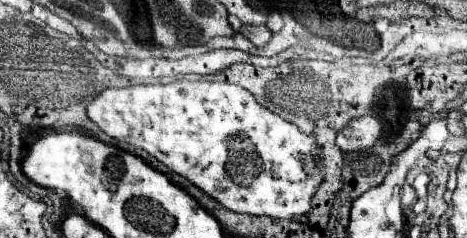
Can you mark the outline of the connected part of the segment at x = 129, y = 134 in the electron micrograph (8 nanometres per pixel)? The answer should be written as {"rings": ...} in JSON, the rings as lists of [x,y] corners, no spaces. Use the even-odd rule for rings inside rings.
{"rings":[[[176,80],[176,82],[168,82],[168,84],[150,84],[150,86],[128,86],[128,88],[106,88],[102,94],[98,94],[90,104],[88,104],[88,118],[108,136],[120,140],[120,142],[128,142],[136,148],[142,148],[146,152],[150,152],[154,158],[158,158],[162,164],[166,164],[172,172],[188,178],[194,186],[198,186],[202,192],[206,192],[208,196],[212,196],[214,200],[218,200],[224,208],[228,210],[236,210],[236,212],[244,212],[244,214],[252,214],[252,216],[270,216],[270,218],[286,218],[286,220],[304,220],[308,210],[310,210],[310,198],[316,192],[316,186],[322,182],[322,172],[316,166],[318,160],[308,160],[308,152],[318,152],[318,148],[314,146],[314,138],[308,134],[302,134],[294,124],[286,122],[284,118],[264,110],[264,106],[256,104],[256,100],[252,100],[250,92],[244,92],[244,88],[228,84],[228,82],[208,82],[208,80],[198,80],[198,82],[190,82],[190,80]]]}

